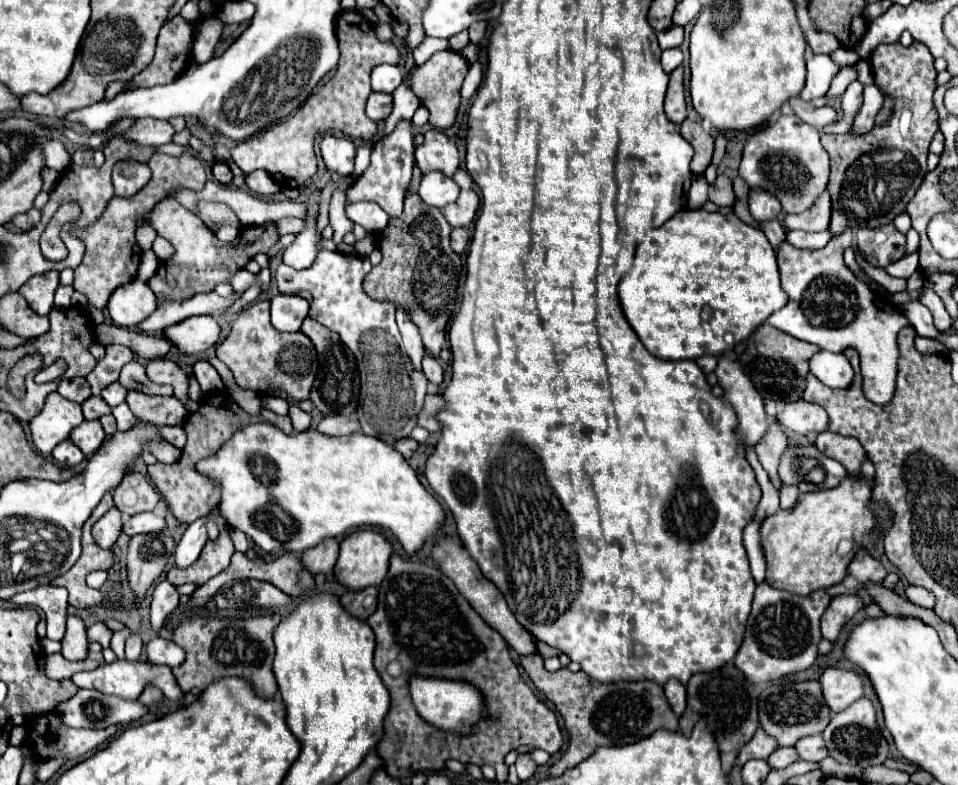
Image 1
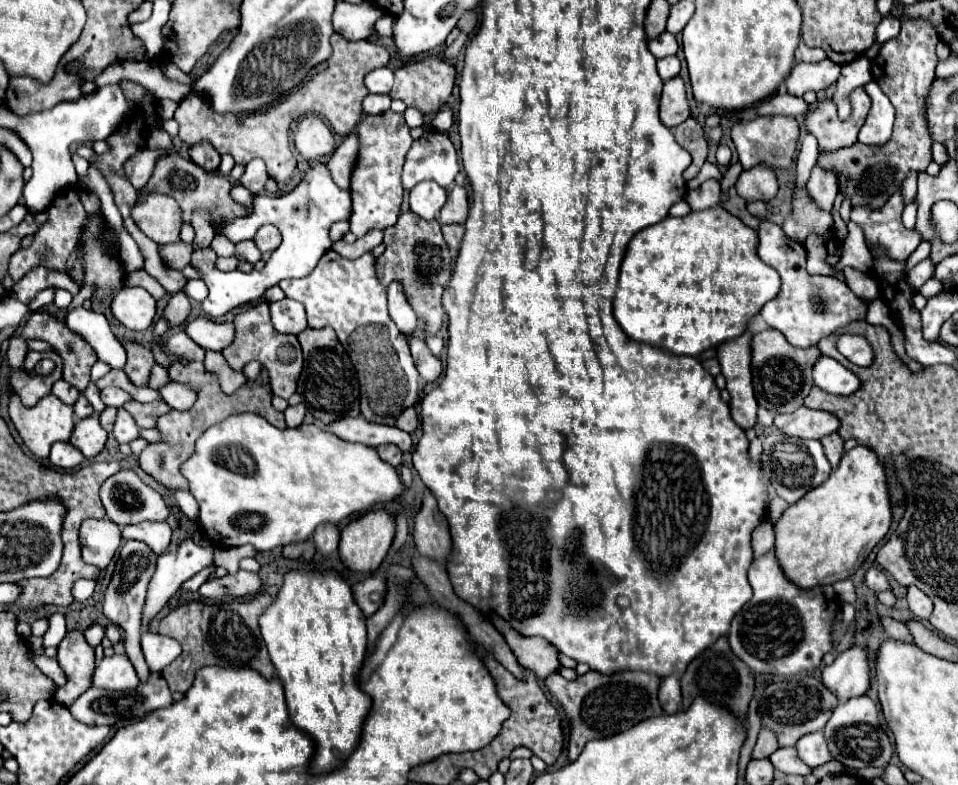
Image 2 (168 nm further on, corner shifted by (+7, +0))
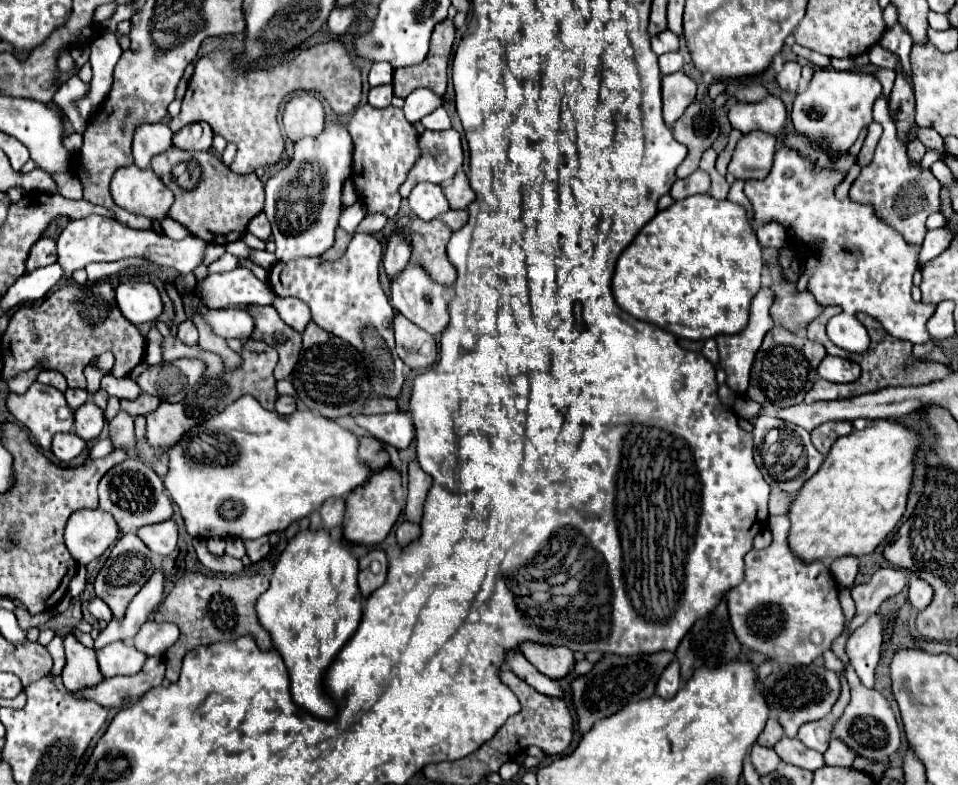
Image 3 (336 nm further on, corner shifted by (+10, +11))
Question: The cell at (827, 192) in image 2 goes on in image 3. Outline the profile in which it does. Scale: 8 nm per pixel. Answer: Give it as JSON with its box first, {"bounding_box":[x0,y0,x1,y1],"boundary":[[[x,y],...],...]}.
{"bounding_box":[792,70,882,154],"boundary":[[[818,70],[810,86],[794,98],[792,124],[798,134],[802,134],[812,148],[826,154],[844,154],[858,140],[860,132],[872,122],[872,104],[882,94],[880,82],[862,70],[838,72],[838,70]]]}

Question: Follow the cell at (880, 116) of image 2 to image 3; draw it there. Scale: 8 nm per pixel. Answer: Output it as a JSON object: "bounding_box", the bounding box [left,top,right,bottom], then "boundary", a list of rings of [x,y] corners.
{"bounding_box":[850,96,940,246],"boundary":[[[880,96],[874,102],[874,122],[882,124],[884,132],[876,146],[874,160],[860,172],[856,182],[850,188],[850,200],[870,204],[876,212],[876,216],[898,230],[908,244],[920,246],[926,236],[926,218],[936,212],[936,206],[940,206],[940,182],[934,178],[930,170],[922,170],[920,166],[910,166],[910,160],[906,156],[906,148],[896,138],[896,126],[888,114],[888,100],[886,96]]]}

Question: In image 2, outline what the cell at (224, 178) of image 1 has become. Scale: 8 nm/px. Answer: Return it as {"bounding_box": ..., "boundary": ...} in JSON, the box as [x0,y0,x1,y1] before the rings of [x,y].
{"bounding_box":[189,141,219,171],"boundary":[[[199,141],[193,147],[189,147],[189,157],[193,163],[203,167],[205,171],[217,171],[219,169],[219,153],[207,141]]]}

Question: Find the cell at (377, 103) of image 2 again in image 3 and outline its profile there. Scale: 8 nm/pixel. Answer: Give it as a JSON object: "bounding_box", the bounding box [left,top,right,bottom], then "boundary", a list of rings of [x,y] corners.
{"bounding_box":[368,84,392,108],"boundary":[[[386,84],[386,86],[376,86],[376,88],[370,88],[368,92],[368,102],[376,108],[386,108],[392,100],[392,84]]]}

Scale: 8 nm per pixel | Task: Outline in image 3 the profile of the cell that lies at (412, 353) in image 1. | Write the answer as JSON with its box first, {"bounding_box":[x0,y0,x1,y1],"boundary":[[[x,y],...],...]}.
{"bounding_box":[382,232,410,280],"boundary":[[[394,232],[388,240],[388,248],[382,260],[388,278],[394,280],[408,266],[408,260],[410,260],[410,242],[402,232]]]}

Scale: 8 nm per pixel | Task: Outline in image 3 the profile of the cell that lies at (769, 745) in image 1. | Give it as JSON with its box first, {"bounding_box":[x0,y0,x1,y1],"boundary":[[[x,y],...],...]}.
{"bounding_box":[758,718,784,748],"boundary":[[[770,718],[768,720],[768,724],[766,724],[766,728],[762,730],[762,734],[758,736],[758,744],[760,746],[768,746],[768,748],[772,748],[780,738],[784,736],[784,730],[782,730],[782,726],[774,720],[774,718]]]}

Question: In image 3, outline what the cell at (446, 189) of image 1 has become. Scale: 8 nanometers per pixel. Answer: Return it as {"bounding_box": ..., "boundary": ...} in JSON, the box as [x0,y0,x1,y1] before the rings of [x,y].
{"bounding_box":[408,182,450,220],"boundary":[[[420,182],[420,184],[416,184],[412,188],[410,196],[408,196],[408,202],[410,202],[412,212],[418,218],[422,218],[422,220],[438,218],[446,210],[450,210],[442,188],[438,184],[432,184],[432,182]]]}

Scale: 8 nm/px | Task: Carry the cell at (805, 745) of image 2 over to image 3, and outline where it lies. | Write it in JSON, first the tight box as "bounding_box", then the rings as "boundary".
{"bounding_box":[798,718,832,752],"boundary":[[[826,718],[816,720],[816,722],[808,722],[808,724],[800,726],[798,740],[816,752],[826,752],[828,742],[830,742],[830,726],[832,724]]]}

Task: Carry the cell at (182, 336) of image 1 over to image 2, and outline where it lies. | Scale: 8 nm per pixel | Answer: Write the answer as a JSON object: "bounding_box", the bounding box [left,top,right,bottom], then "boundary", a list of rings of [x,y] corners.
{"bounding_box":[185,317,235,351],"boundary":[[[197,317],[189,323],[185,323],[185,333],[197,345],[201,345],[203,349],[211,349],[211,351],[223,351],[235,339],[233,321],[215,323],[207,317]]]}

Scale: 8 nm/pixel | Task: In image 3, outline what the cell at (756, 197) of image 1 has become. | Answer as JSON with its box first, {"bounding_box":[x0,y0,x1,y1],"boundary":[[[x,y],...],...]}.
{"bounding_box":[728,132,776,180],"boundary":[[[764,132],[744,134],[736,144],[728,172],[740,180],[762,180],[772,168],[776,152],[776,138]]]}

